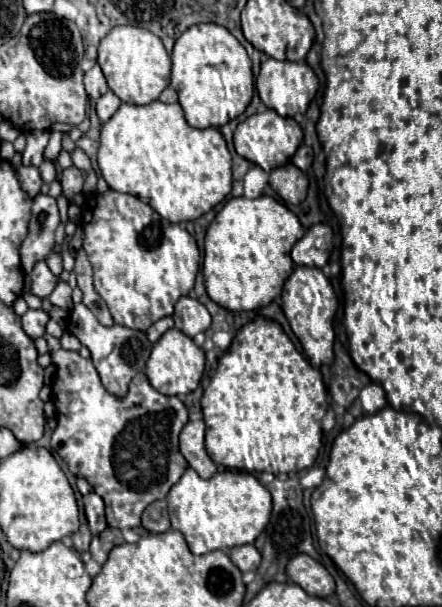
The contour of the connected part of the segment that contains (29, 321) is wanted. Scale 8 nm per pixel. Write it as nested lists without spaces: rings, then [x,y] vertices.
[[[29,309],[23,315],[23,331],[31,337],[37,339],[41,335],[45,335],[45,325],[49,321],[49,313],[43,309]]]

